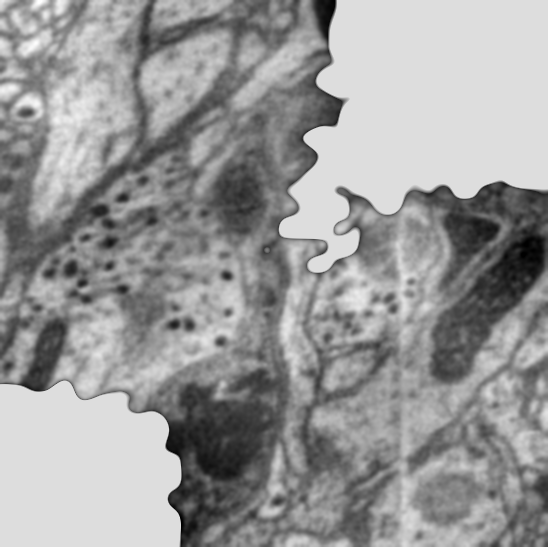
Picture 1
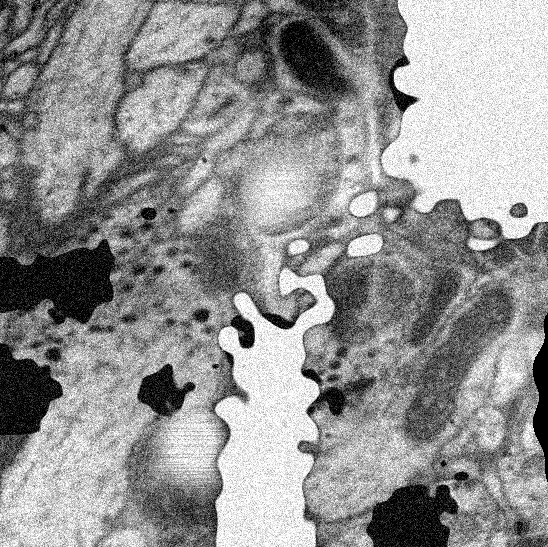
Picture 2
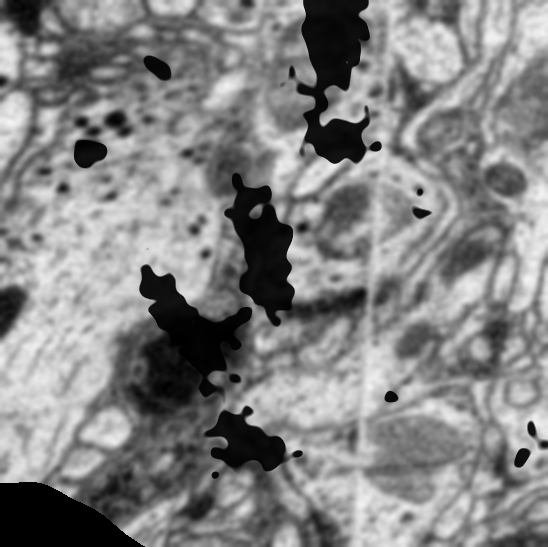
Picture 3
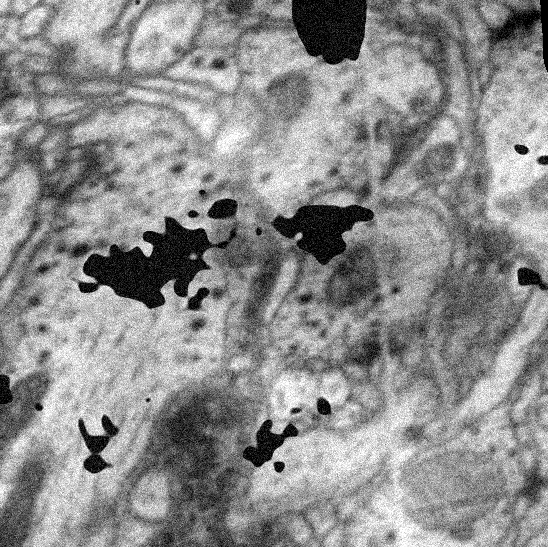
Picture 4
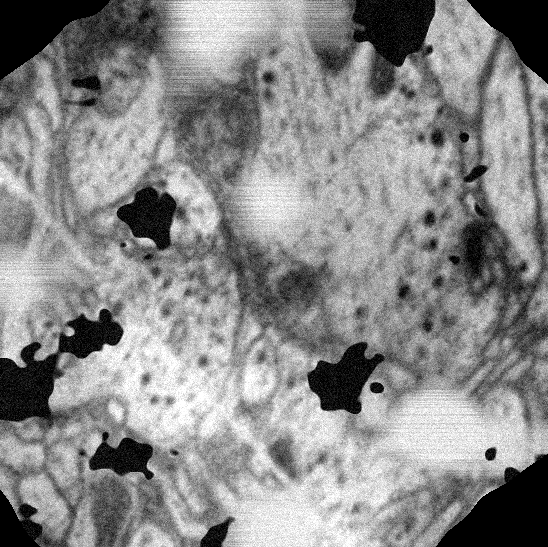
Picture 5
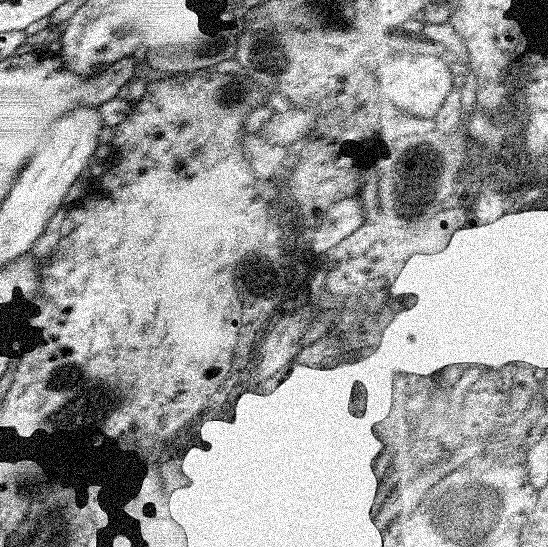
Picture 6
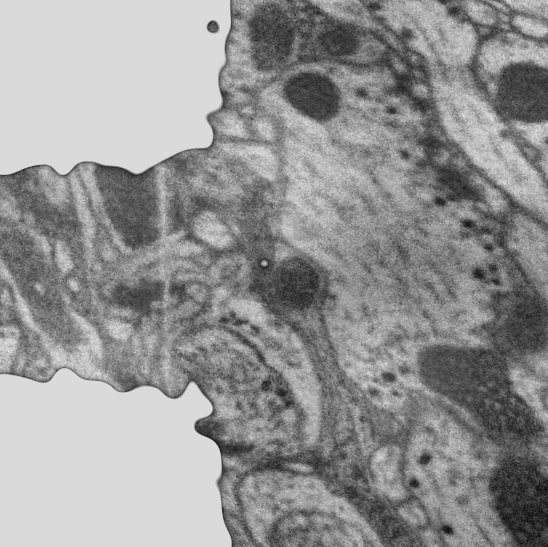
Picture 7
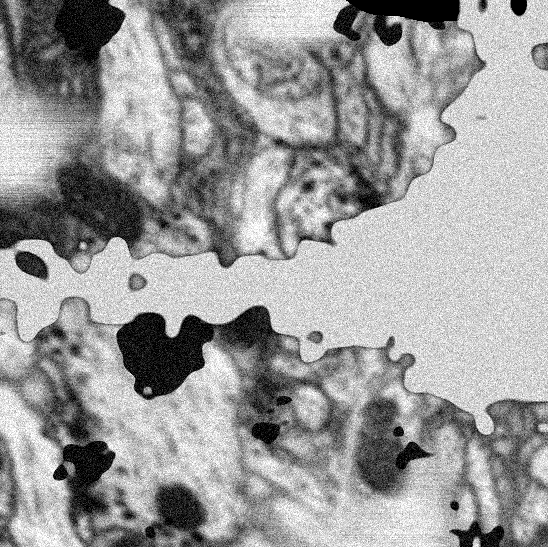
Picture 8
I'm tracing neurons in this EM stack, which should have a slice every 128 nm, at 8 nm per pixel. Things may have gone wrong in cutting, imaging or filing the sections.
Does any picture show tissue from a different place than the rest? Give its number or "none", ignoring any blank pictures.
none

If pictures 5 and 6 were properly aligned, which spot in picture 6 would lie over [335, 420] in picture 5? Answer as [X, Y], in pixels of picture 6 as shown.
[309, 144]

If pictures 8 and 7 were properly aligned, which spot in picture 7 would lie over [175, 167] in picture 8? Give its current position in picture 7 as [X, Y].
[395, 423]

